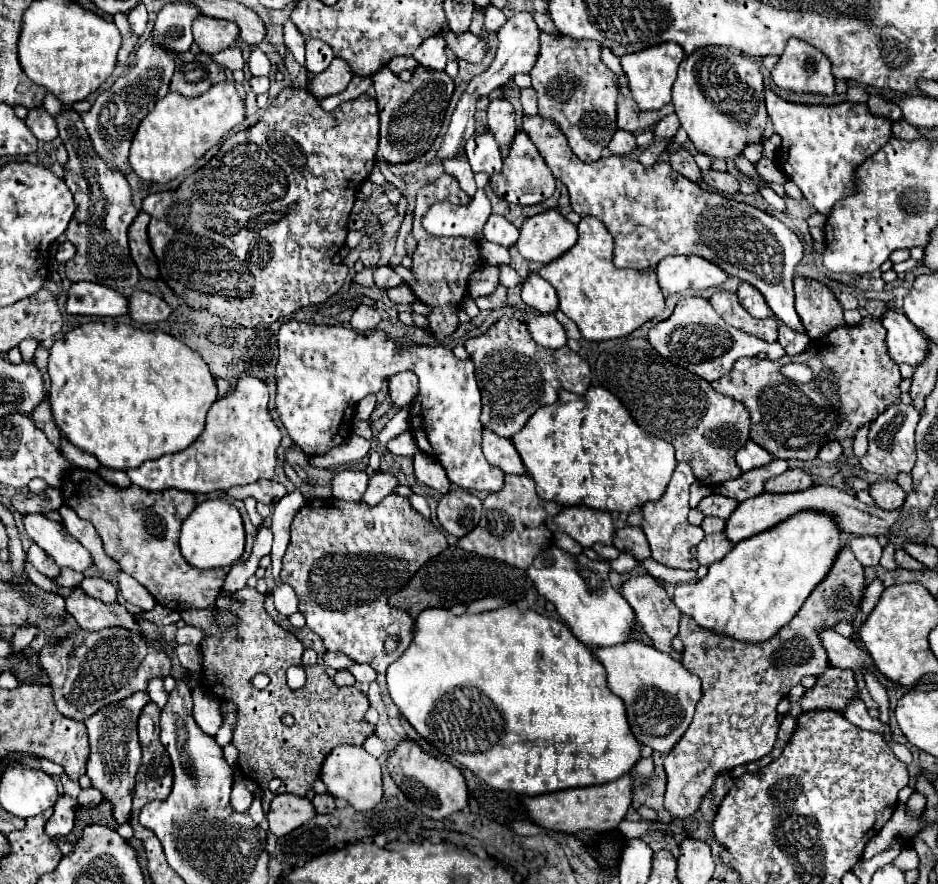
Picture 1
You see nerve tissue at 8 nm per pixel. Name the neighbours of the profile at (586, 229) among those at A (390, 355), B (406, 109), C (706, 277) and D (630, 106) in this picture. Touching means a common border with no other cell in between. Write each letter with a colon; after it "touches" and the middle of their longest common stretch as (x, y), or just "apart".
A: apart
B: apart
C: touches (658, 283)
D: apart

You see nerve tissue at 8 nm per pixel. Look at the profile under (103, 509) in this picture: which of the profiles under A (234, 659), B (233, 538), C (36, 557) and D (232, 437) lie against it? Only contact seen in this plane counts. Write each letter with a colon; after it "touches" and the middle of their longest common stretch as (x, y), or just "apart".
A: touches (203, 608)
B: touches (180, 549)
C: apart
D: touches (163, 490)

